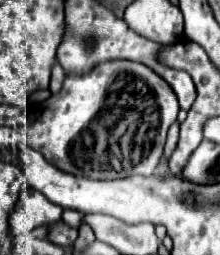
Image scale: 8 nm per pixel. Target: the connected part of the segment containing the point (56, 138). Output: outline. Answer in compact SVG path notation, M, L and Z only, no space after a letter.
M129 60L103 62L95 66L89 74L65 78L61 92L45 102L45 110L41 112L37 122L30 124L29 146L41 152L45 160L49 160L49 164L73 176L85 176L91 180L115 180L127 178L131 174L151 176L159 164L167 130L175 122L177 112L179 104L175 92L151 68Z

